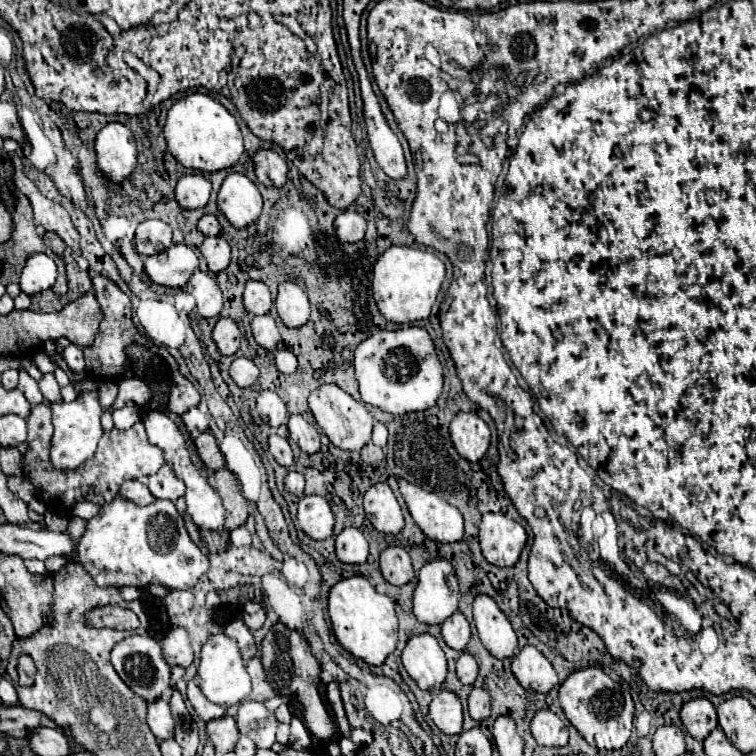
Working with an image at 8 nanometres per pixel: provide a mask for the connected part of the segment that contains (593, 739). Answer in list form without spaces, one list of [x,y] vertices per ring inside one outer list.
[[[589,667],[571,673],[559,689],[559,701],[571,725],[581,733],[581,737],[589,745],[607,751],[617,751],[629,741],[635,711],[631,693],[625,691],[619,683],[615,683],[601,669]]]

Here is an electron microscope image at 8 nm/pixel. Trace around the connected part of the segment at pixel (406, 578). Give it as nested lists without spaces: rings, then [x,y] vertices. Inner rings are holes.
[[[387,547],[381,551],[381,573],[391,585],[405,585],[415,577],[411,557],[401,547]]]

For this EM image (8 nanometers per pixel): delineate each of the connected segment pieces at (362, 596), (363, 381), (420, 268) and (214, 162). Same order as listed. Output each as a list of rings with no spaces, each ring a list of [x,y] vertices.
[[[353,575],[349,579],[337,581],[329,591],[327,611],[337,643],[347,649],[353,657],[369,663],[383,665],[383,661],[397,647],[397,615],[395,605],[387,595],[375,591],[367,577]]]
[[[421,327],[375,331],[355,349],[353,367],[361,399],[385,413],[403,415],[409,411],[425,411],[433,407],[441,395],[443,367],[437,359],[429,333]]]
[[[389,247],[373,267],[373,299],[381,315],[391,323],[427,319],[445,279],[445,265],[429,251],[413,247]]]
[[[193,93],[179,99],[167,113],[163,133],[171,155],[187,169],[213,173],[229,169],[243,155],[243,135],[235,117],[219,101],[203,93]]]

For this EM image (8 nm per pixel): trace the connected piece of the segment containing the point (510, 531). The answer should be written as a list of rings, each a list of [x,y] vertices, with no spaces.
[[[485,513],[479,523],[483,557],[497,567],[513,567],[527,543],[525,529],[503,513]]]

